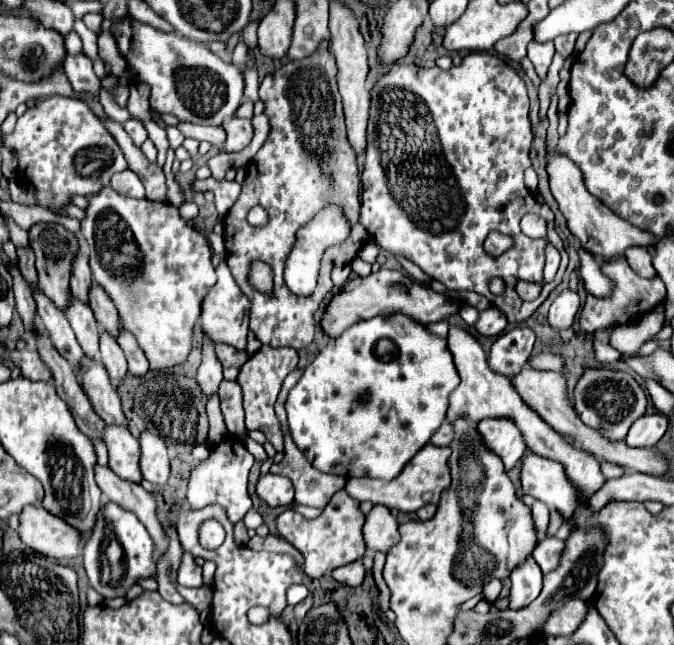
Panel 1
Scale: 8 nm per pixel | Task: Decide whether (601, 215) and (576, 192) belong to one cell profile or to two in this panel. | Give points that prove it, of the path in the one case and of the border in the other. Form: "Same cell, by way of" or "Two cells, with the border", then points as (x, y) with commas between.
Same cell, by way of (587, 204)

